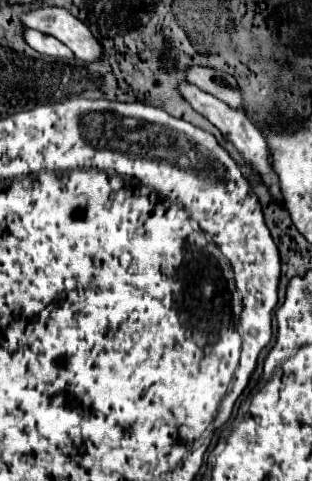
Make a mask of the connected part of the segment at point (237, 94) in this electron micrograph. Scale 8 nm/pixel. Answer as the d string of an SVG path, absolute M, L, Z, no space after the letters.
M190 67L186 79L196 87L200 87L202 91L218 97L232 109L244 109L242 91L236 85L236 79L226 79L222 71L208 69L208 67Z

